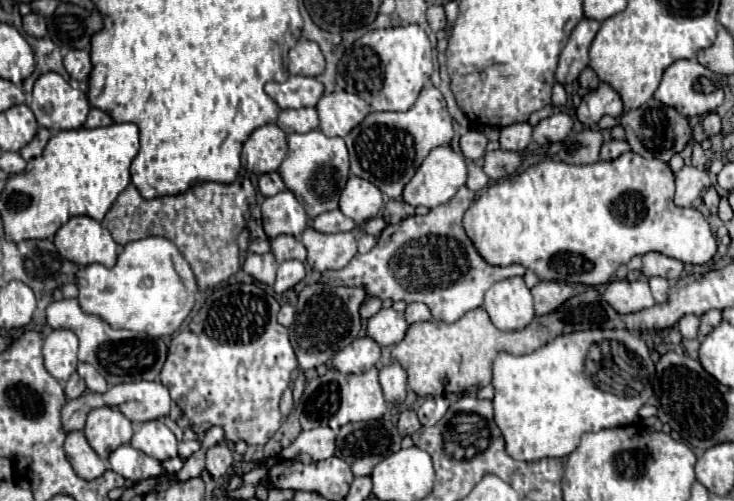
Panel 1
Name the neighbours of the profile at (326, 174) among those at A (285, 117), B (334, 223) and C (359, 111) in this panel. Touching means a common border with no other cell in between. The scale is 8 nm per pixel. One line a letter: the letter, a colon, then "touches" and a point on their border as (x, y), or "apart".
A: touches (303, 132)
B: touches (324, 213)
C: touches (329, 136)

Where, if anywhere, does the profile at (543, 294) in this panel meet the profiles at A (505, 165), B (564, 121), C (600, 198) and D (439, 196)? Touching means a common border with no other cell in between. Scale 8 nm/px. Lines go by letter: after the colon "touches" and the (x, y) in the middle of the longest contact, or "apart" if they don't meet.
A: apart
B: apart
C: touches (549, 280)
D: apart

